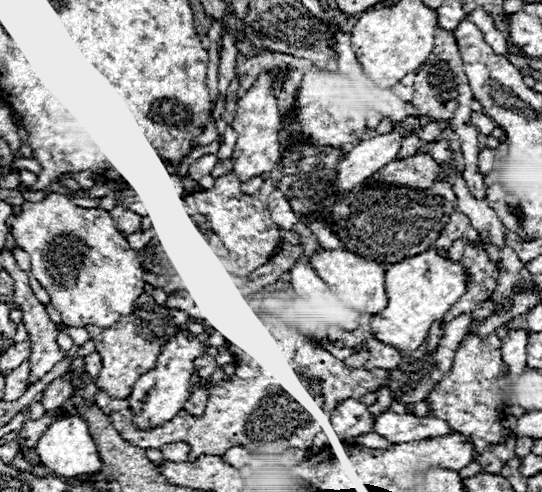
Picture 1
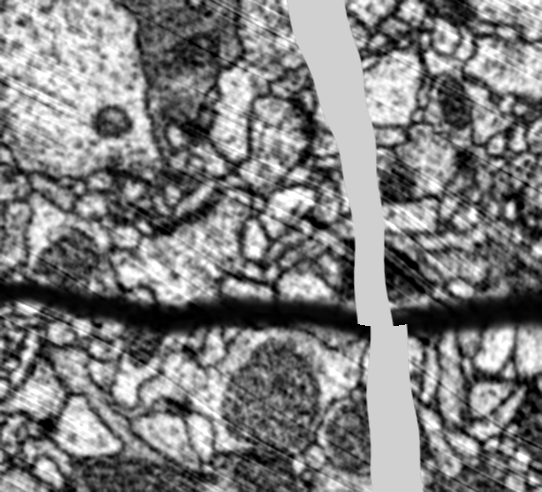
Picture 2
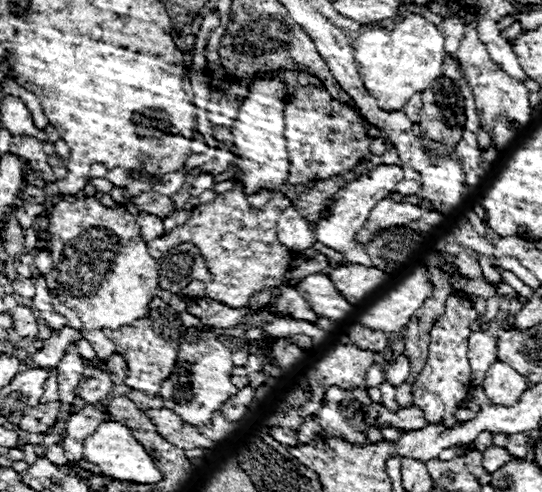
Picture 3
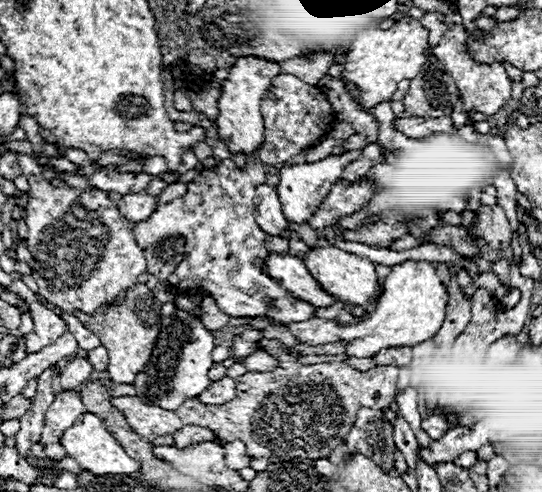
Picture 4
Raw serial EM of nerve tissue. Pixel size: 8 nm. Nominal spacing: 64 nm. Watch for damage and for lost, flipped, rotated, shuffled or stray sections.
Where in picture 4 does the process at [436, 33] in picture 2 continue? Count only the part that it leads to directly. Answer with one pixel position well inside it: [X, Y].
[436, 23]

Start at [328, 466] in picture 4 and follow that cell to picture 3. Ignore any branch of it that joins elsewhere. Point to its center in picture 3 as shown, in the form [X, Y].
[285, 437]

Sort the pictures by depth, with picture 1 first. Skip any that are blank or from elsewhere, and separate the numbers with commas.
1, 3, 4, 2

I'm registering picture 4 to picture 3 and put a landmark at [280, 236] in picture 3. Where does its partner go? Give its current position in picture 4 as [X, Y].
[259, 215]

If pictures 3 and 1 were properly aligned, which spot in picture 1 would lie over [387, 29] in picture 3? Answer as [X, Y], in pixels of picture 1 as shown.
[383, 16]

